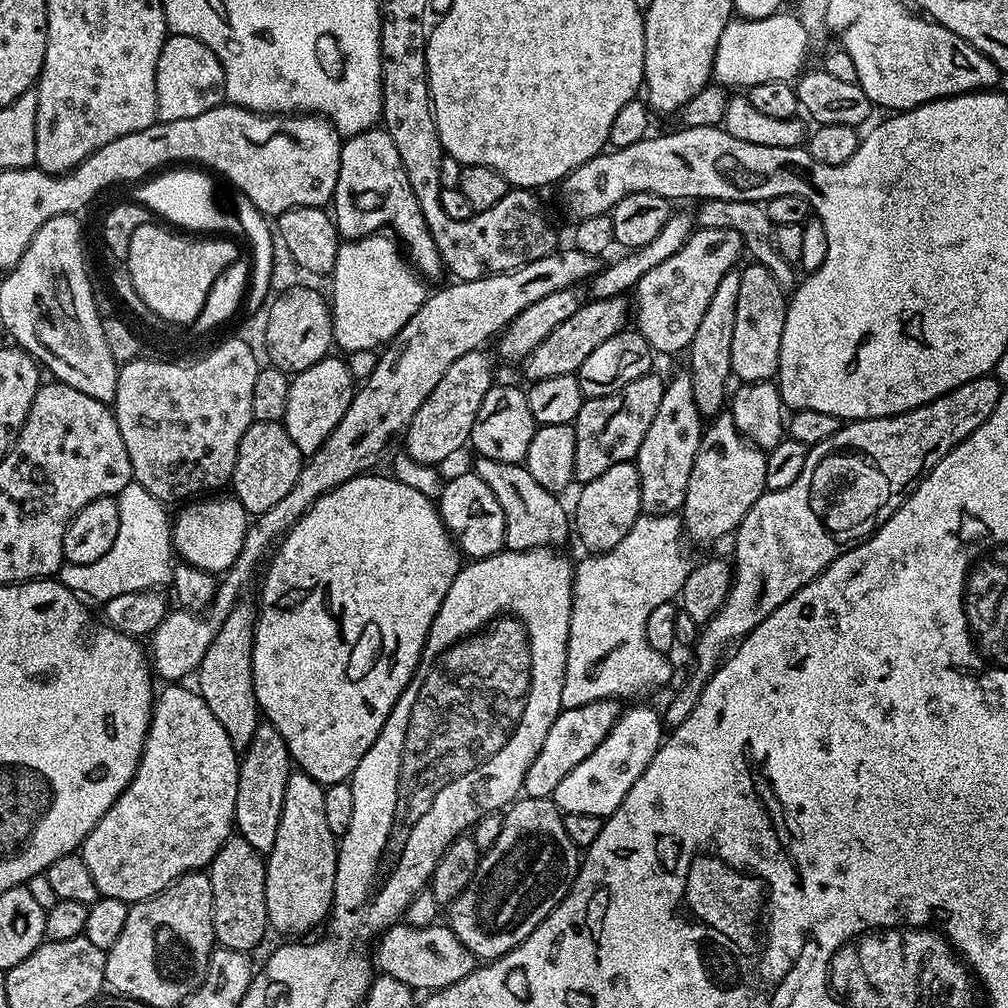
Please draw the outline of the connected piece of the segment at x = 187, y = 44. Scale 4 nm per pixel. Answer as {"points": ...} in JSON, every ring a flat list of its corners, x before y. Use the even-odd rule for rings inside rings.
{"points":[[169,35,162,46,162,54,158,54,156,67,156,118,159,122,178,122,178,118,198,118,198,114,206,114,206,110,214,110,225,103,224,71,210,46,198,42,198,38]]}

